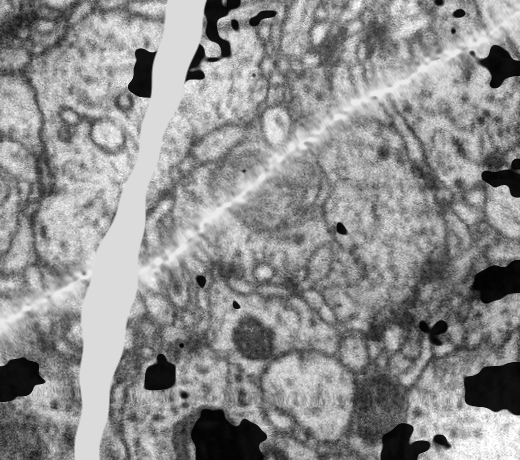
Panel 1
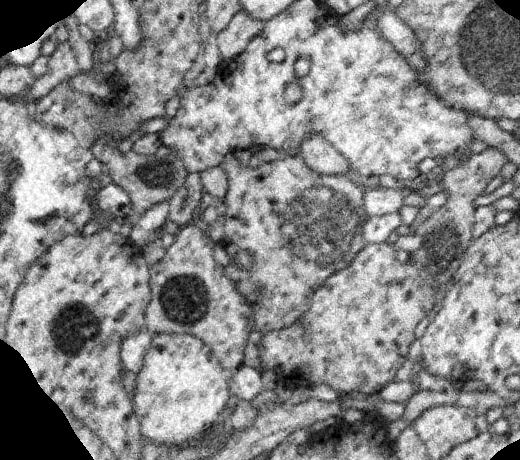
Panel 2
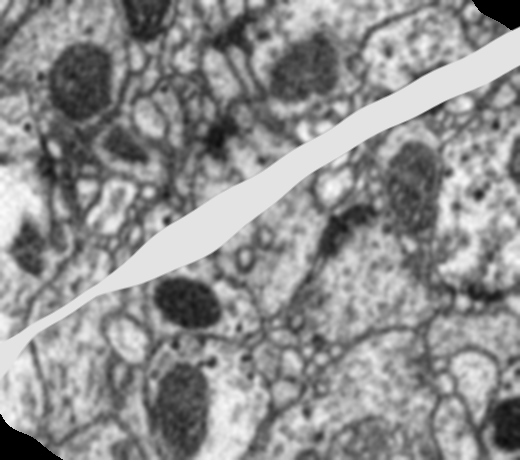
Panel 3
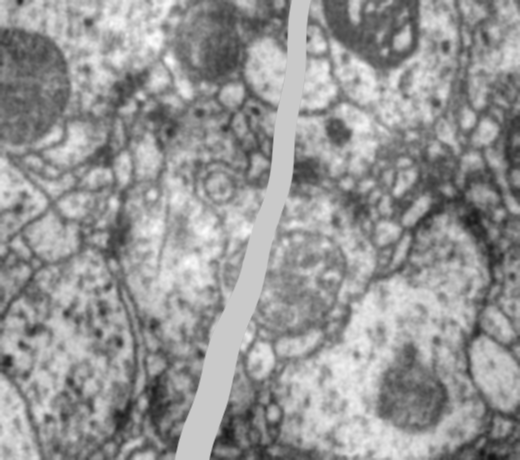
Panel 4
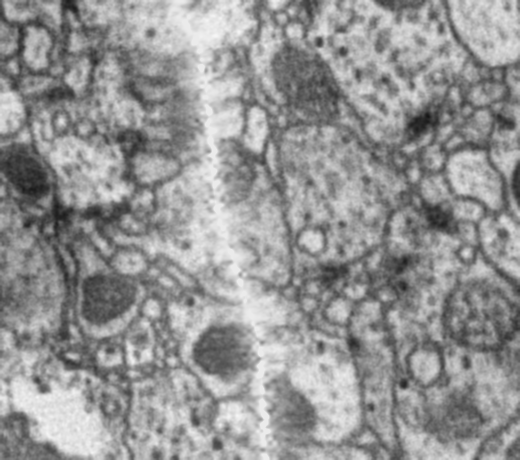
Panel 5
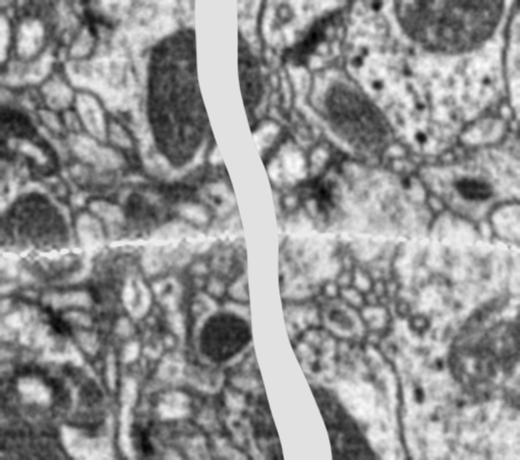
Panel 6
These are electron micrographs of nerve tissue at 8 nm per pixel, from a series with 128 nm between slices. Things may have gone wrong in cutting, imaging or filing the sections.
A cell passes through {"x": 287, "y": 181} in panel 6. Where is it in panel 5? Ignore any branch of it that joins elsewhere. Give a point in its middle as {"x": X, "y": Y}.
{"x": 259, "y": 131}

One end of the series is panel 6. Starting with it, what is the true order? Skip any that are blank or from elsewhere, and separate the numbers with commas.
6, 3, 5, 2, 1, 4

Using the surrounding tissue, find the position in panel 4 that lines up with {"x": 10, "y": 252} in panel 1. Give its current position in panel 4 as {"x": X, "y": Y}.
{"x": 506, "y": 243}

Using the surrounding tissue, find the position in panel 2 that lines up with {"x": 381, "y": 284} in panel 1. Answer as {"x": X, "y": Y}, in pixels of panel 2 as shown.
{"x": 303, "y": 364}

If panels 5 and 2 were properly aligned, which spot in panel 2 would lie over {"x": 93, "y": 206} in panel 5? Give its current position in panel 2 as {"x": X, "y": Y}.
{"x": 241, "y": 112}

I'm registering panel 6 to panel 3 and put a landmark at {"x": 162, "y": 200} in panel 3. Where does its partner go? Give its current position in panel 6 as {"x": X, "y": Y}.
{"x": 175, "y": 291}

